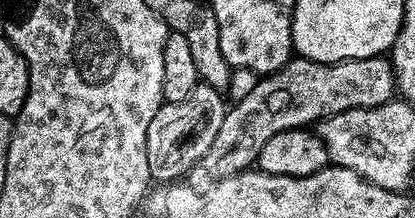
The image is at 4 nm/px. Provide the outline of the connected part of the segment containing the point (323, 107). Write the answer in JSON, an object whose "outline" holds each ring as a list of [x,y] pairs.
{"outline":[[[384,55],[333,64],[292,57],[281,71],[258,79],[249,95],[226,111],[214,141],[199,161],[200,167],[211,182],[235,176],[258,161],[262,146],[274,134],[314,125],[347,109],[376,108],[394,99],[396,90],[395,72]]]}

